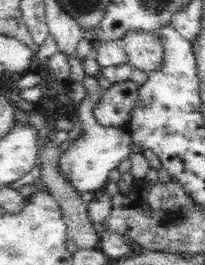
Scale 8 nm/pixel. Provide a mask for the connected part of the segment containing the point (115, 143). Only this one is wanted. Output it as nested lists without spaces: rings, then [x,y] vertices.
[[[86,76],[82,85],[84,85],[87,96],[84,96],[80,102],[77,115],[83,125],[83,133],[59,157],[59,170],[79,193],[95,192],[97,189],[104,188],[109,183],[110,171],[118,168],[122,160],[131,155],[130,145],[133,143],[128,130],[119,127],[104,127],[98,123],[96,116],[94,116],[94,105],[101,98],[102,89],[95,77]]]

